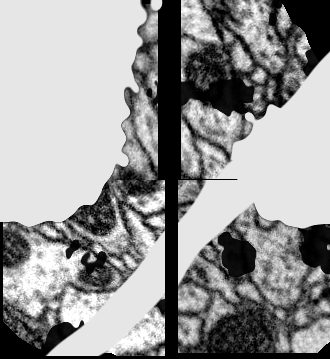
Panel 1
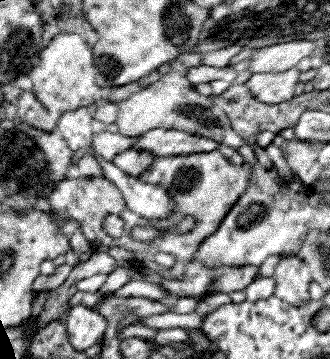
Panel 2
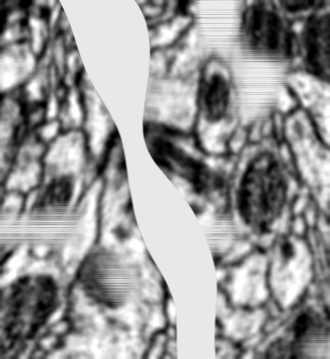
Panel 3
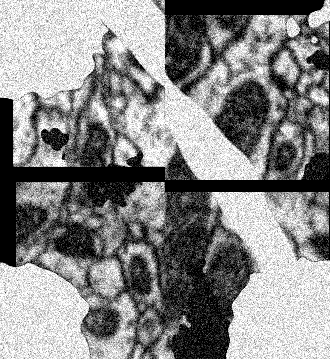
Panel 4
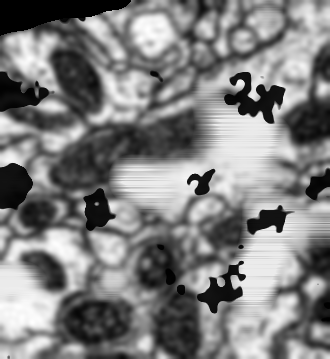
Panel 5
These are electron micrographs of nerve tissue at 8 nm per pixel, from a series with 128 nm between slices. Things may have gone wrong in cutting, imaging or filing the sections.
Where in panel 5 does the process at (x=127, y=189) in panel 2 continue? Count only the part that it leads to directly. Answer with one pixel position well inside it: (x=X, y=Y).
(x=0, y=118)

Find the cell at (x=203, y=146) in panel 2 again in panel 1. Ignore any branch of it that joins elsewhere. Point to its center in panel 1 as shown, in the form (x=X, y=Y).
(x=209, y=274)

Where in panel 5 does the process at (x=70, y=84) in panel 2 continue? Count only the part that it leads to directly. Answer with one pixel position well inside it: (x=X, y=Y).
(x=251, y=330)

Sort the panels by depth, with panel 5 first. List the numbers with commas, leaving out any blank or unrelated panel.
5, 4, 3, 1, 2

